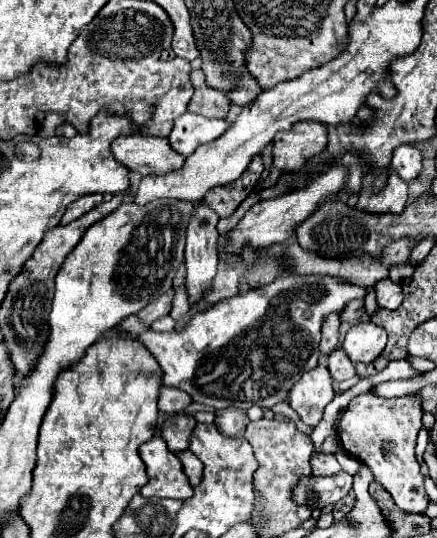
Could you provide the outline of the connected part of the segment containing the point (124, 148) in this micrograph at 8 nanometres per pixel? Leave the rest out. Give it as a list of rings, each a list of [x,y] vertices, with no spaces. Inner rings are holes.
[[[144,134],[116,138],[112,142],[112,154],[140,176],[164,176],[184,164],[184,156],[172,150],[168,138]]]

